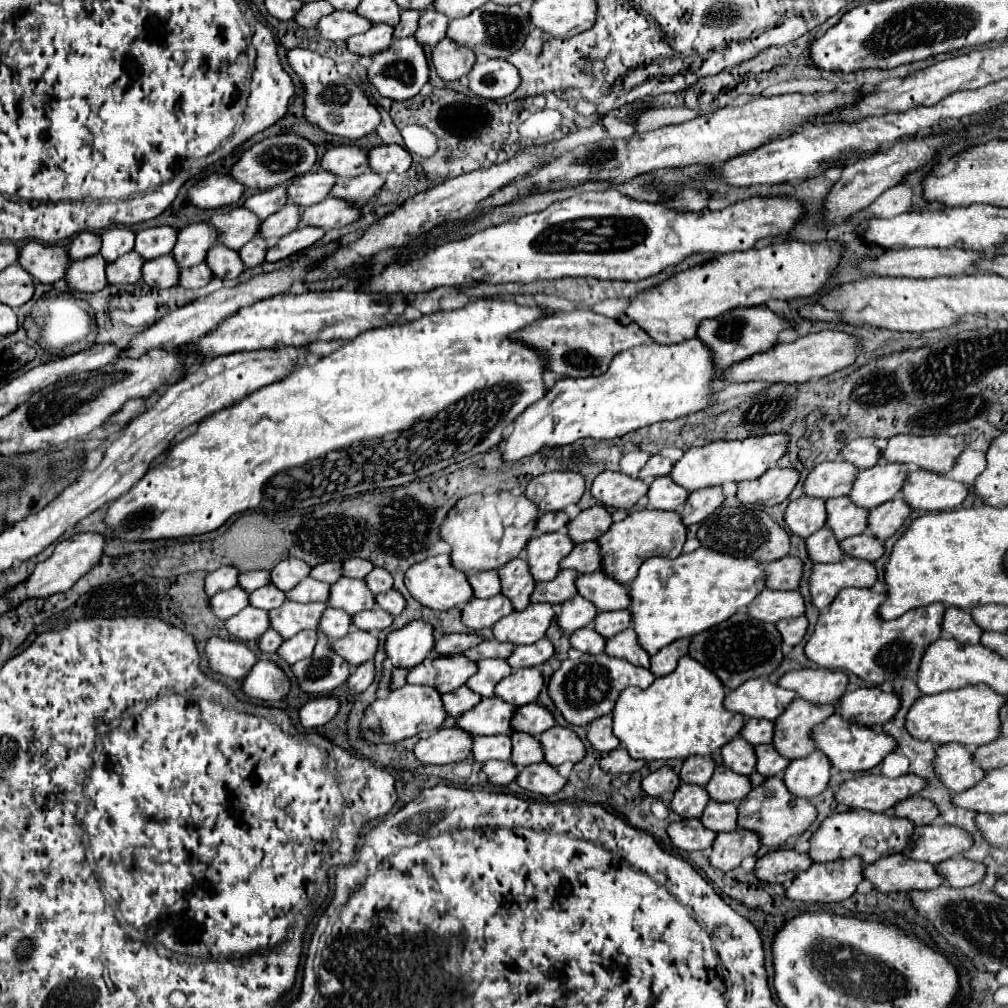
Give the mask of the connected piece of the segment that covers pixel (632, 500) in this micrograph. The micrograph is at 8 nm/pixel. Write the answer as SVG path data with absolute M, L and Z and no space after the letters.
M603 471L591 485L591 495L607 507L631 509L647 495L649 485L641 479L633 479L619 471Z

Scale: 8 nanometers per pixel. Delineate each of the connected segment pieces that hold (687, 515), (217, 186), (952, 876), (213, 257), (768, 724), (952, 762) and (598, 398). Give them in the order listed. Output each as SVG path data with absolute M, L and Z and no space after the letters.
M707 487L707 489L693 491L681 511L683 523L693 525L707 519L711 513L715 513L723 505L723 501L725 501L725 495L721 487Z
M213 173L189 189L189 199L195 207L217 209L237 203L243 197L243 191L245 187L229 173Z
M955 857L939 863L939 873L947 879L951 887L969 887L985 877L985 865L965 857Z
M215 245L209 253L207 253L207 265L211 267L213 275L219 279L237 279L245 265L239 259L239 253L235 249L229 249L225 245Z
M747 719L741 735L751 745L761 745L761 743L771 743L773 741L773 731L775 731L775 721Z
M947 743L937 749L935 771L953 793L967 791L985 777L985 771L975 763L973 753L959 743Z
M687 339L677 345L639 345L631 347L627 351L621 351L611 361L607 373L599 377L565 377L557 379L553 387L549 387L537 403L529 405L527 411L523 411L511 425L511 429L505 435L505 447L503 447L503 461L519 461L523 457L535 455L545 447L563 447L571 445L579 439L613 439L621 437L625 433L637 431L641 427L677 419L689 413L695 413L699 409L705 409L711 399L711 387L713 379L719 371L711 363L711 353L699 343L699 339Z

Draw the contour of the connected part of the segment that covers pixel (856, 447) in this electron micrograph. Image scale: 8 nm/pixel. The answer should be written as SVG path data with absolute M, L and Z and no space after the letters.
M863 437L851 441L841 451L841 457L849 463L855 463L859 469L869 469L881 461L881 449L875 445L875 437Z

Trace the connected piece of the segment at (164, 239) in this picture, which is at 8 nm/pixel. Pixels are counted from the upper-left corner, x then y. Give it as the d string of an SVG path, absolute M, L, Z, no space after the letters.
M151 227L137 233L135 251L143 259L155 259L173 251L177 243L177 229L175 227Z

